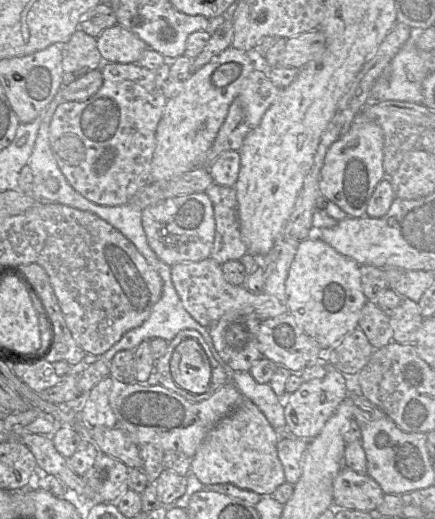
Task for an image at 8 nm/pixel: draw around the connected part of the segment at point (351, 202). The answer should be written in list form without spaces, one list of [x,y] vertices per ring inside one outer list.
[[[359,113],[350,129],[327,150],[320,171],[320,194],[338,205],[349,217],[366,216],[368,202],[374,189],[385,178],[383,149],[382,128]]]

